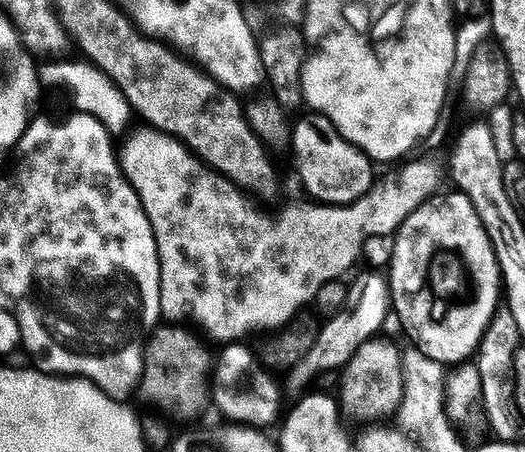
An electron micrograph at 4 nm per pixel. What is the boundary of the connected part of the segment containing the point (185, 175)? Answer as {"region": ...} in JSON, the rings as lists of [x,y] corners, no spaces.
{"region":[[[140,128],[144,129],[125,143],[124,150],[119,150],[118,160],[154,231],[160,264],[160,316],[168,323],[187,323],[205,338],[213,337],[219,343],[236,343],[255,329],[275,331],[288,324],[303,305],[315,302],[322,283],[345,276],[343,273],[359,259],[368,237],[391,238],[410,211],[441,188],[440,169],[434,162],[408,159],[396,167],[401,169],[385,177],[377,176],[372,186],[349,205],[290,205],[278,221],[272,222],[251,209],[236,186],[204,165],[184,142],[159,129]]]}

